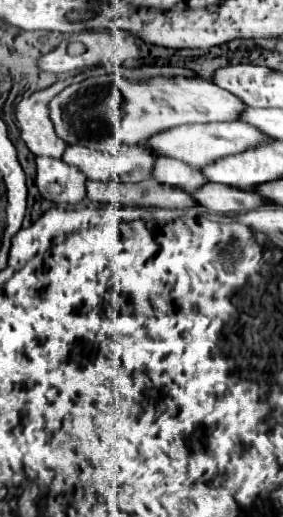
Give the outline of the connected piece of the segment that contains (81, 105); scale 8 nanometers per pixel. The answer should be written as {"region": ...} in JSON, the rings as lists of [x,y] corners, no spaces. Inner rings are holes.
{"region":[[[113,73],[91,77],[83,83],[67,87],[51,101],[51,119],[55,123],[57,135],[61,135],[61,139],[65,139],[69,145],[85,143],[87,147],[93,147],[99,129],[97,123],[101,123],[101,127],[109,127],[119,141],[135,145],[179,125],[239,121],[243,109],[247,109],[247,105],[241,103],[239,97],[199,77],[155,77],[143,83],[129,83],[121,75]]]}

